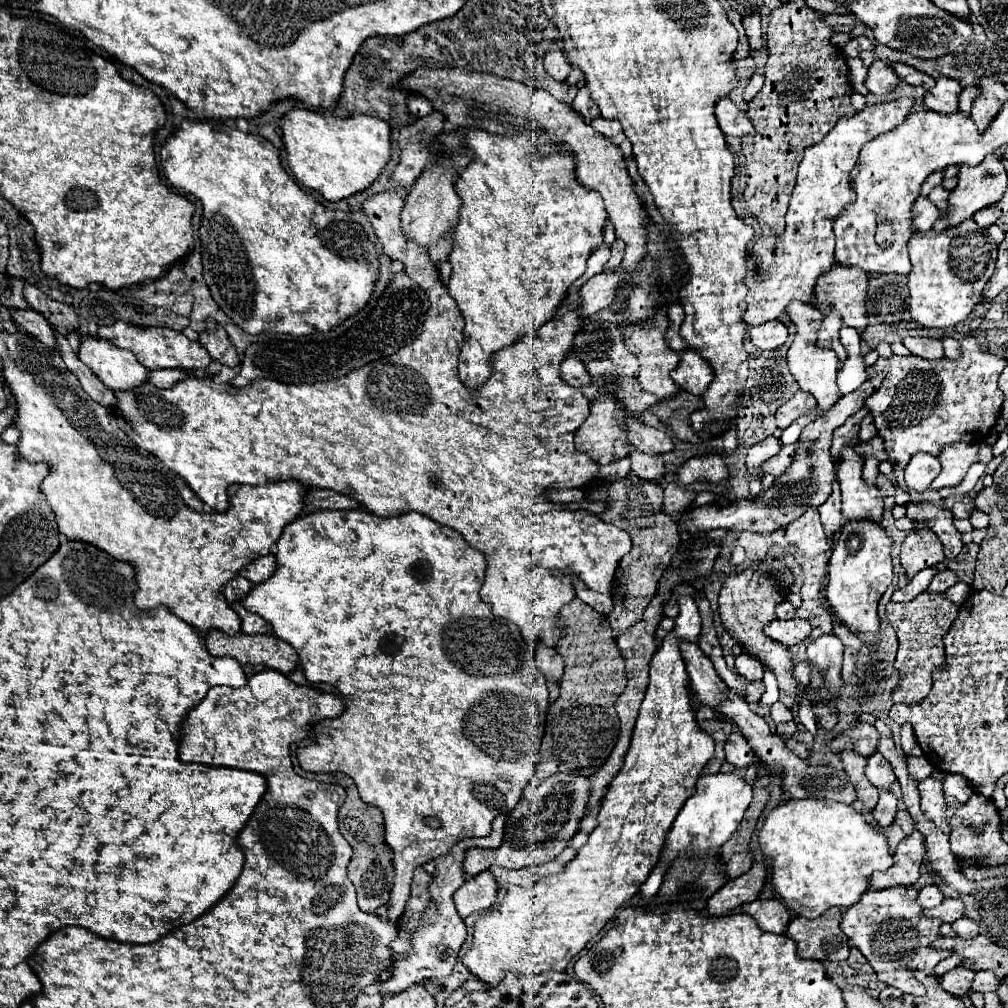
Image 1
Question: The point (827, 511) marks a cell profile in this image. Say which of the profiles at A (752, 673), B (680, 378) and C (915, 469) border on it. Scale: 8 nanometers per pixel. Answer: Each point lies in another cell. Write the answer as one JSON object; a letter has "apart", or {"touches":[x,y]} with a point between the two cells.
{"A":"apart","B":"apart","C":"apart"}

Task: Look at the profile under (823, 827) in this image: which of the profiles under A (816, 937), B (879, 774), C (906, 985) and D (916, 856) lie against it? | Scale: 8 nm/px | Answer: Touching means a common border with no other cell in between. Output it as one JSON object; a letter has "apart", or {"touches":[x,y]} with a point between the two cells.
{"A":{"touches":[819,915]},"B":"apart","C":{"touches":[855,901]},"D":{"touches":[881,870]}}

